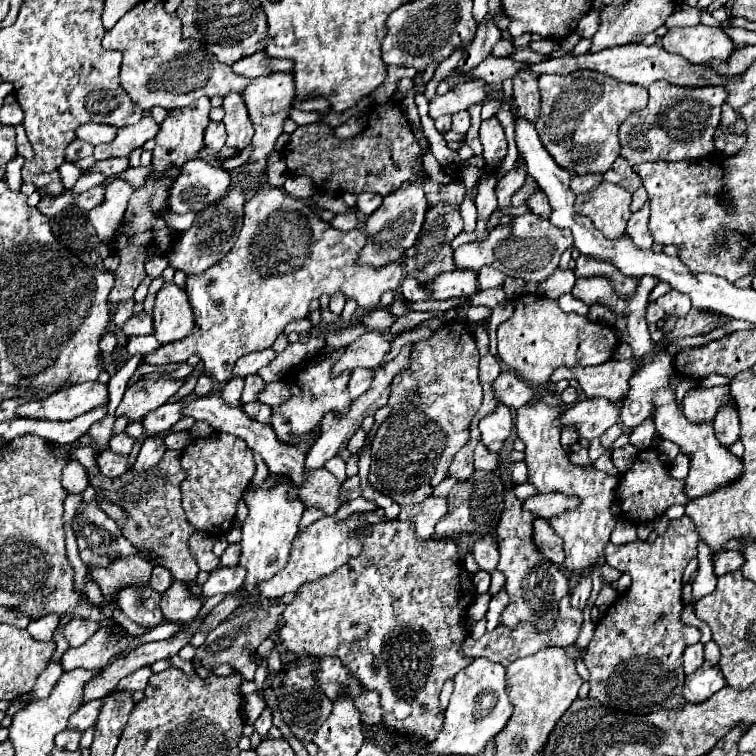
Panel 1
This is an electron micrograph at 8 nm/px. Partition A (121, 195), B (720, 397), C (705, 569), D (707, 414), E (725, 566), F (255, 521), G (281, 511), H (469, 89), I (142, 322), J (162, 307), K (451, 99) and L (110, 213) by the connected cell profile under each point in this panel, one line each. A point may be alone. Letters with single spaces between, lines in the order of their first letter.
A L
B D
C
E
F G
H K
I
J

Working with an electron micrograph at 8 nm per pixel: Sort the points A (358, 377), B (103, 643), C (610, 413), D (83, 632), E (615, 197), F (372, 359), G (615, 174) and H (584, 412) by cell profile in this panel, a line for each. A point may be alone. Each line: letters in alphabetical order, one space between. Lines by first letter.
A
B
C H
D
E
F
G

